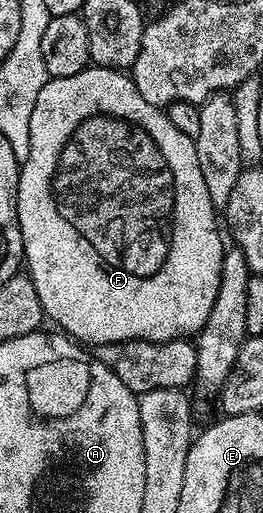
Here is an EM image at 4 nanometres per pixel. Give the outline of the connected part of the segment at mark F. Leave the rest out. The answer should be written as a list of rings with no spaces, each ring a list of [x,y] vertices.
[[[87,67],[87,69],[80,71],[76,75],[68,75],[67,77],[50,77],[49,80],[44,83],[44,87],[40,90],[40,95],[36,98],[36,107],[32,110],[30,143],[31,151],[28,154],[28,159],[20,165],[18,170],[18,218],[20,219],[20,231],[22,232],[24,269],[36,287],[36,295],[40,295],[43,314],[45,314],[49,320],[51,317],[51,319],[59,325],[55,326],[57,326],[65,336],[71,339],[90,337],[89,344],[91,346],[107,345],[110,341],[140,340],[157,341],[161,343],[164,341],[190,339],[197,335],[197,333],[199,333],[204,327],[204,323],[208,323],[208,315],[212,312],[212,303],[216,303],[216,291],[220,291],[220,267],[222,266],[224,244],[222,245],[222,237],[218,234],[218,225],[220,229],[220,217],[214,208],[212,199],[208,199],[208,190],[204,184],[204,174],[200,171],[200,159],[196,159],[194,138],[184,135],[184,131],[180,131],[174,126],[172,119],[168,119],[168,115],[165,111],[157,105],[148,103],[148,99],[144,99],[144,95],[140,95],[140,91],[136,87],[133,76],[127,75],[125,72],[116,69]]]

